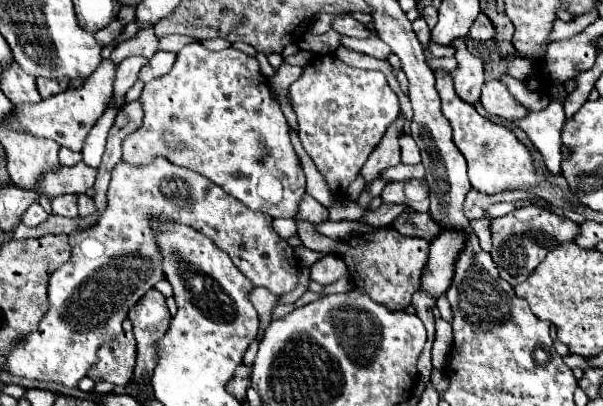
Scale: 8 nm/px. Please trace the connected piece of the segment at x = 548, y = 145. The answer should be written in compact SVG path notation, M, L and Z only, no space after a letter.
M552 98L548 108L540 110L540 112L530 112L530 116L526 116L524 120L514 122L516 128L524 130L530 138L530 142L536 146L536 150L544 156L546 168L558 176L560 174L560 130L564 124L566 116L564 116L564 100Z

